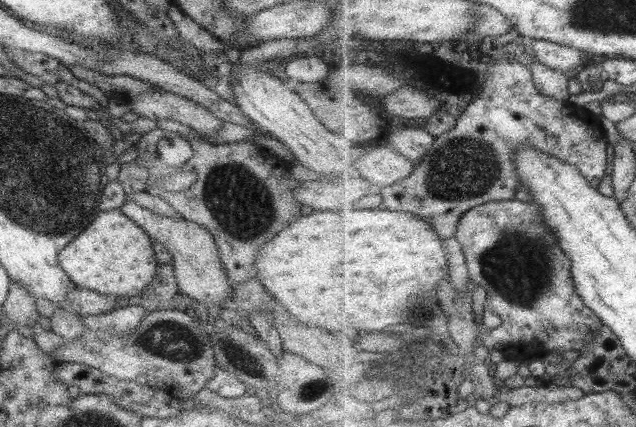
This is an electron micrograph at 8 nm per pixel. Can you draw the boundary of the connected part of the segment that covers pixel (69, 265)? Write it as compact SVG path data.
M120 209L99 213L99 217L59 253L59 267L75 287L121 298L139 296L157 277L152 239Z

